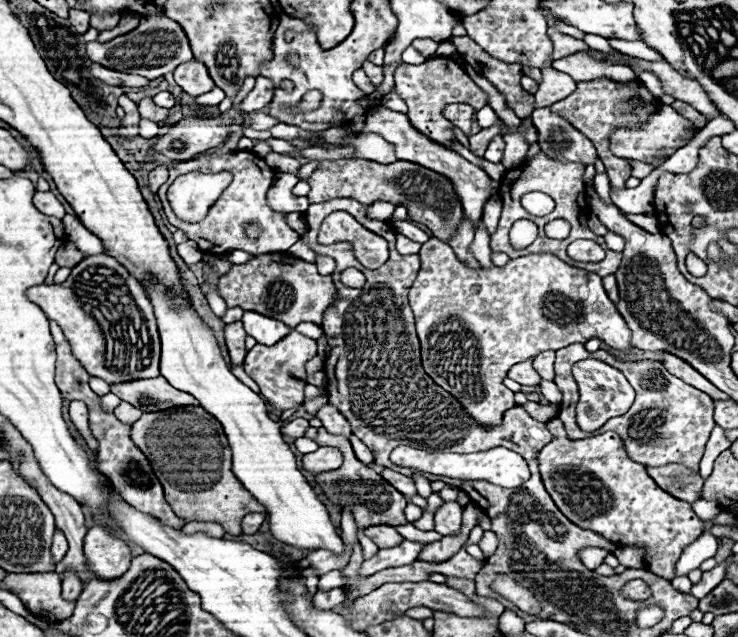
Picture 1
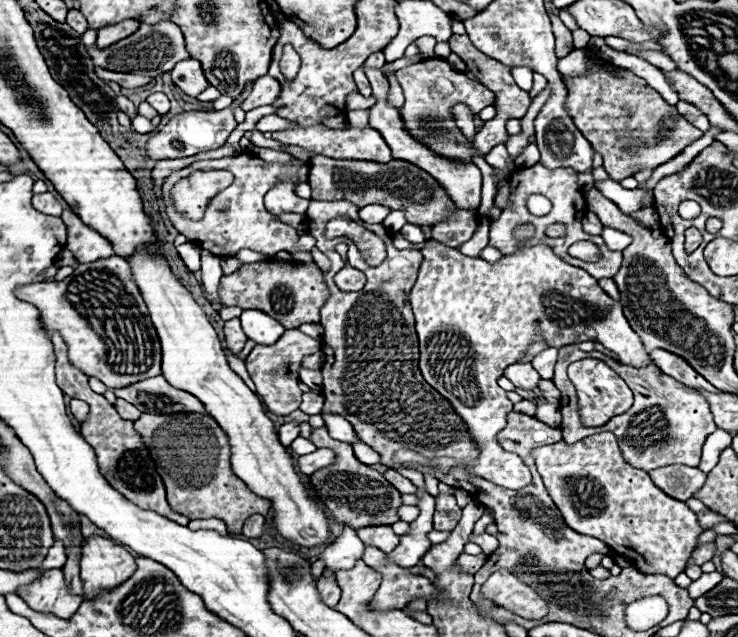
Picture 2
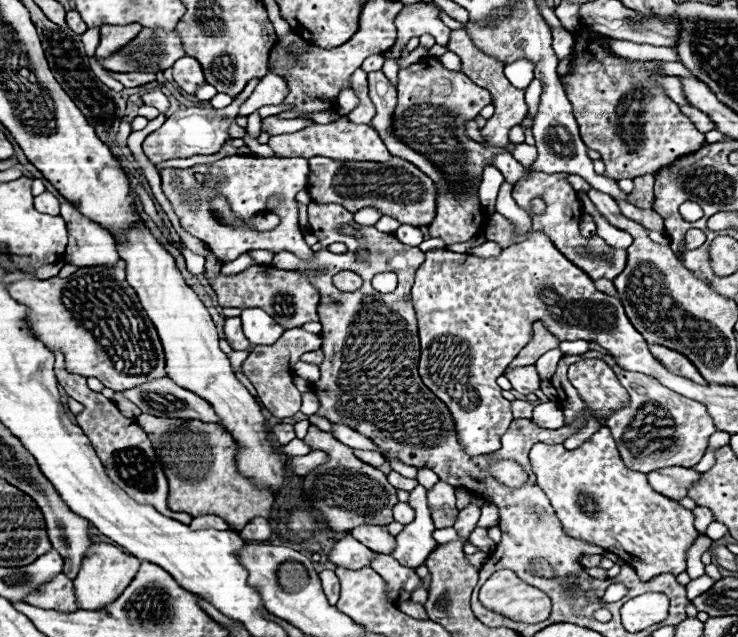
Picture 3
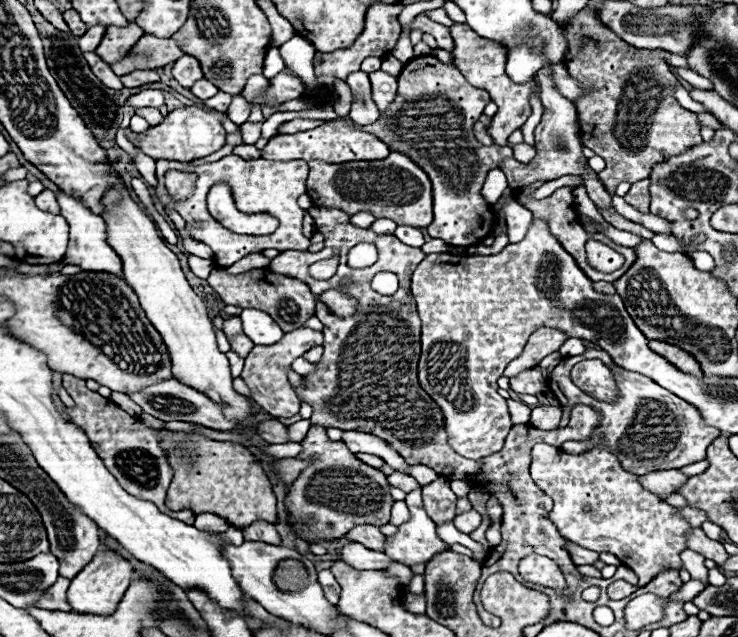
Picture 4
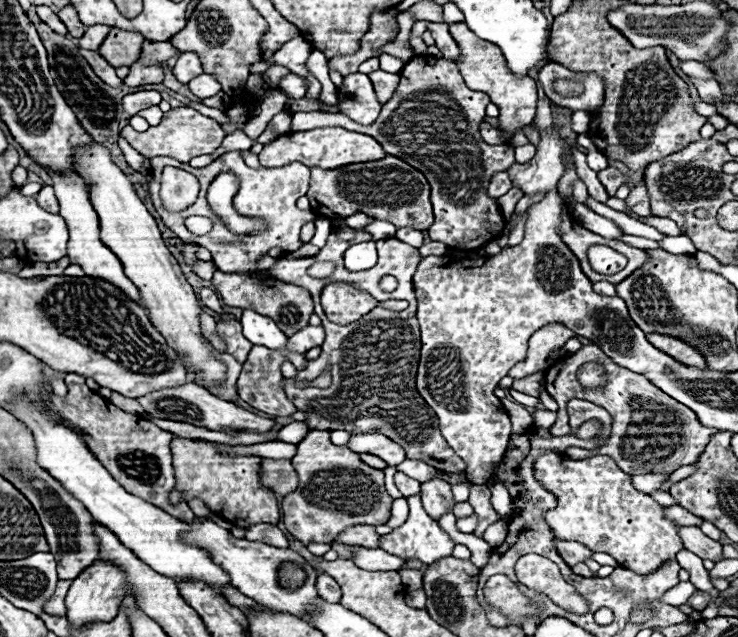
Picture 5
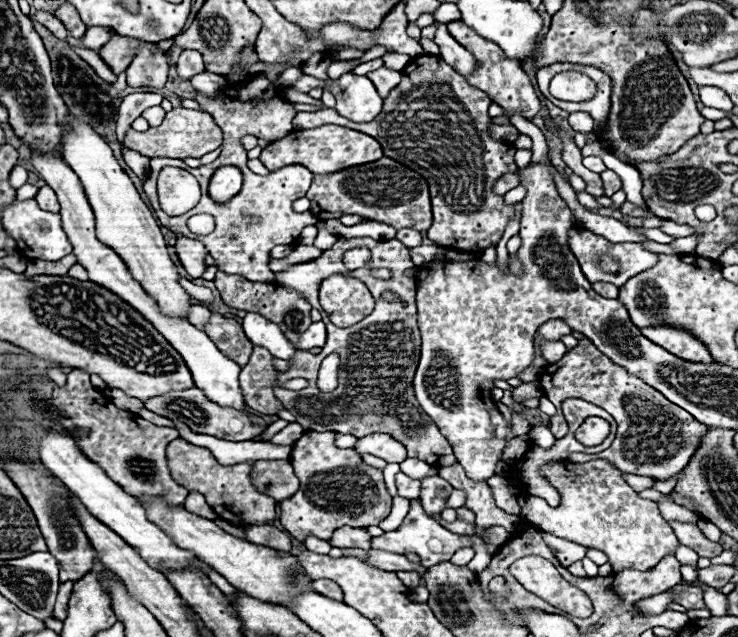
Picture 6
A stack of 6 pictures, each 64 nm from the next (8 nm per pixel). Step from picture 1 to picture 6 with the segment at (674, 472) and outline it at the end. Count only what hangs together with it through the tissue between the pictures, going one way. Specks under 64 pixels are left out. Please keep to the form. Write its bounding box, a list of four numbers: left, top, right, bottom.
[624,474,656,492]

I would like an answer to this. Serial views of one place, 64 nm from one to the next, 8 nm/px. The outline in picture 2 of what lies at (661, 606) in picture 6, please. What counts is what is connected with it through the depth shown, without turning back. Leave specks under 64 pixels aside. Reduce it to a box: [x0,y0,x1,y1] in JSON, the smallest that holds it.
[688,572,720,598]

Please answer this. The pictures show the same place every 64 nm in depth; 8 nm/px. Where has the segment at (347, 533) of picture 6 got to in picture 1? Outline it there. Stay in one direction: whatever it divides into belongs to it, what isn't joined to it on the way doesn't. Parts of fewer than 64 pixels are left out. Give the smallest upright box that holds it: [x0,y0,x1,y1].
[364,524,404,548]

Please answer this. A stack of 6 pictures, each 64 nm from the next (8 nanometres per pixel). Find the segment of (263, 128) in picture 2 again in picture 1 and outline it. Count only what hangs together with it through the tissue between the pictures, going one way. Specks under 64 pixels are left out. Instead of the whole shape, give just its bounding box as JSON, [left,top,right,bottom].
[250,112,280,130]

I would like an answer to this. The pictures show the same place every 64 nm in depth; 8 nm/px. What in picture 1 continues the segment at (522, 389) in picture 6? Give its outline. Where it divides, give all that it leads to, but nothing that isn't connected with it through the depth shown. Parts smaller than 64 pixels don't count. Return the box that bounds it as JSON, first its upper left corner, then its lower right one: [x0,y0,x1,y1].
[508,360,542,386]

